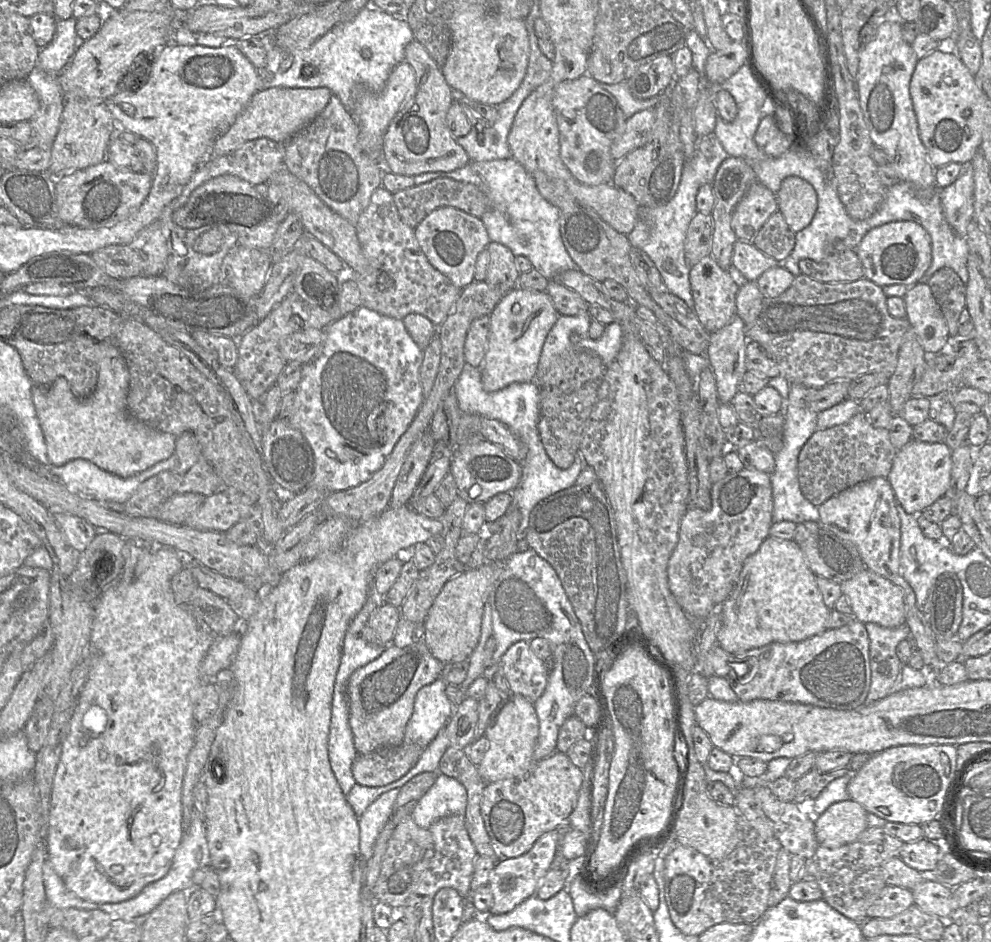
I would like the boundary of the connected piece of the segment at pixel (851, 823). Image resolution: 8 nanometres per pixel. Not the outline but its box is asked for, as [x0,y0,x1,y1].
[814,799,869,849]

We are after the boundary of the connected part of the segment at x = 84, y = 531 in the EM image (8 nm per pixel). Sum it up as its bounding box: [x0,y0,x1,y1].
[52,513,97,554]

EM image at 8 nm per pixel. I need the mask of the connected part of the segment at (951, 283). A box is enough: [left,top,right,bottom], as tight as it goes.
[927,266,966,337]

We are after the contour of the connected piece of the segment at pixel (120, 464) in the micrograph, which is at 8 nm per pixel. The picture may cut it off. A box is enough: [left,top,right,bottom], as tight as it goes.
[32,344,176,478]

